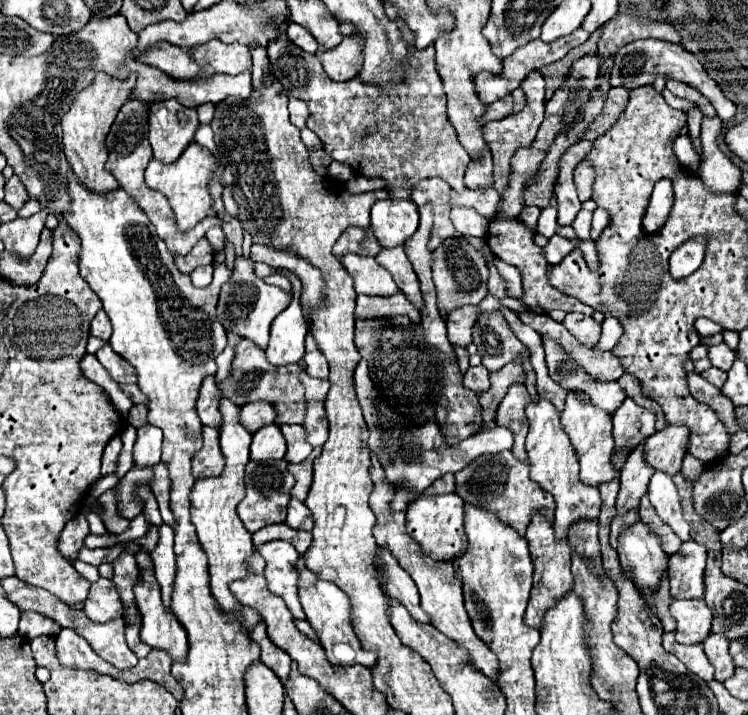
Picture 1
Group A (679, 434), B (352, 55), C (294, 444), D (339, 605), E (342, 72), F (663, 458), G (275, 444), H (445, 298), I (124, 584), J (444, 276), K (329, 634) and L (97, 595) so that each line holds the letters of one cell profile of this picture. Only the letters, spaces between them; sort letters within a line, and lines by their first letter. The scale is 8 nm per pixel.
A F
B E
C
D K
G
H J
I
L

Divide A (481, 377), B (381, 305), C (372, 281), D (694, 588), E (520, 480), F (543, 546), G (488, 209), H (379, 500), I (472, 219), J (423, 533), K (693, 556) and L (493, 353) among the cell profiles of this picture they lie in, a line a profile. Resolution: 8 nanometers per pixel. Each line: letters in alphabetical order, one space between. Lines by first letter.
A
B
C
D K
E
F
G
H
I
J
L

